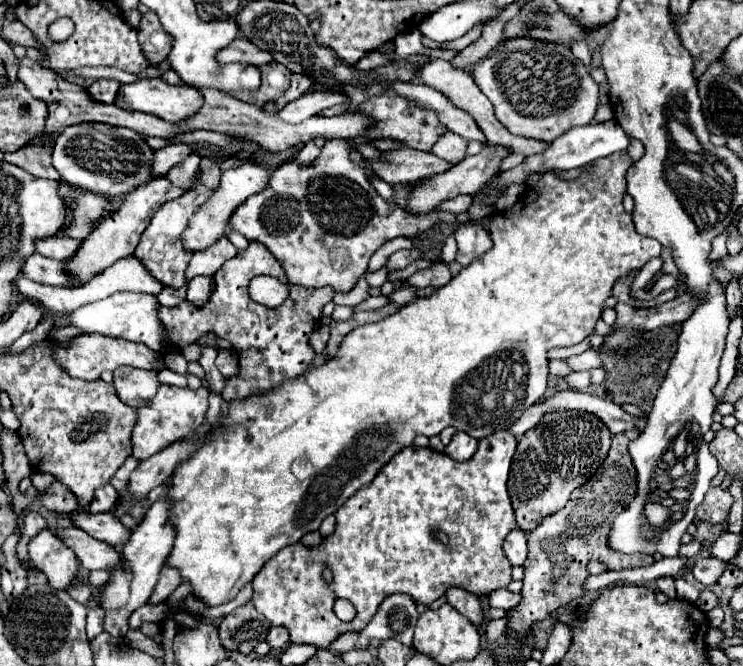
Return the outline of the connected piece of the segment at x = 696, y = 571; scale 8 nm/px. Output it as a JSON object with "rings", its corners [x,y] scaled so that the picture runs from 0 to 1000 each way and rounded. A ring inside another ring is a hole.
{"rings":[[[943,838],[935,844],[933,850],[933,865],[938,874],[943,874],[946,880],[957,880],[965,874],[965,868],[973,862],[973,856],[978,853],[978,847],[968,838]]]}

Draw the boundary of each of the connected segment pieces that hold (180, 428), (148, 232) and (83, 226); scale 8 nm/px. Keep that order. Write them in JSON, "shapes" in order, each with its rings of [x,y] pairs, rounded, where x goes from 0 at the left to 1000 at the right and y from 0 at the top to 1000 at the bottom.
{"shapes":[[[[217,577],[211,586],[211,595],[198,610],[184,616],[184,637],[176,652],[179,685],[187,691],[203,688],[206,682],[217,679],[227,667],[246,661],[246,658],[252,658],[252,652],[262,649],[276,631],[279,598],[281,598],[281,586],[273,580],[268,586],[257,586],[252,580],[241,583],[241,580]]],[[[265,276],[257,288],[252,288],[249,294],[241,294],[236,300],[227,300],[222,306],[214,309],[214,315],[209,318],[209,324],[203,327],[201,339],[195,342],[195,348],[190,351],[190,363],[182,375],[184,387],[192,387],[195,402],[201,402],[203,414],[209,414],[209,420],[214,420],[219,429],[225,432],[244,432],[249,429],[249,405],[254,390],[260,387],[260,378],[249,378],[249,372],[244,372],[244,348],[249,348],[254,330],[265,321],[265,312],[271,312],[271,306],[276,306],[276,300],[281,300],[281,294],[287,294],[287,285],[281,285],[273,276]]],[[[79,270],[79,294],[87,300],[90,324],[93,333],[87,339],[87,354],[101,357],[101,360],[114,360],[122,348],[128,333],[141,327],[147,318],[144,306],[149,303],[139,291],[125,291],[125,288],[112,288],[101,279],[93,279],[90,273]]]]}

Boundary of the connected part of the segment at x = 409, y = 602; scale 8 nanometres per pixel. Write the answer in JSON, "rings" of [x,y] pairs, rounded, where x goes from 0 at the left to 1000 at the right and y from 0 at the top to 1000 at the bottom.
{"rings":[[[545,892],[521,895],[513,904],[507,925],[486,946],[483,964],[478,973],[494,973],[494,961],[499,958],[532,958],[545,970],[553,970],[556,946],[561,934],[561,913],[559,901]]]}

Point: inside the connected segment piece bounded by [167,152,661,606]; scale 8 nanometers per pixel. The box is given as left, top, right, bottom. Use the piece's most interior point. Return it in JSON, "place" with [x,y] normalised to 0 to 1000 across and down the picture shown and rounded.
{"place":[367,713]}

